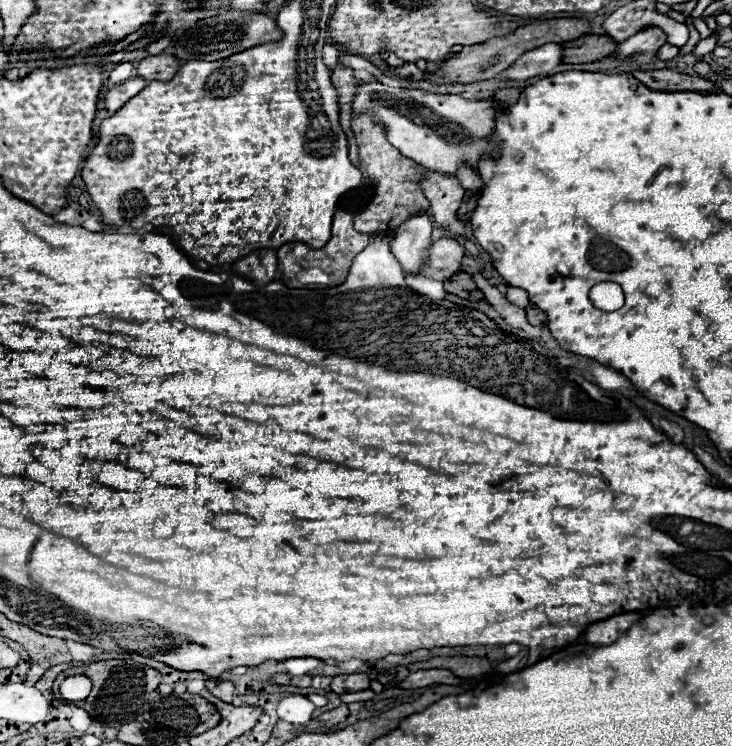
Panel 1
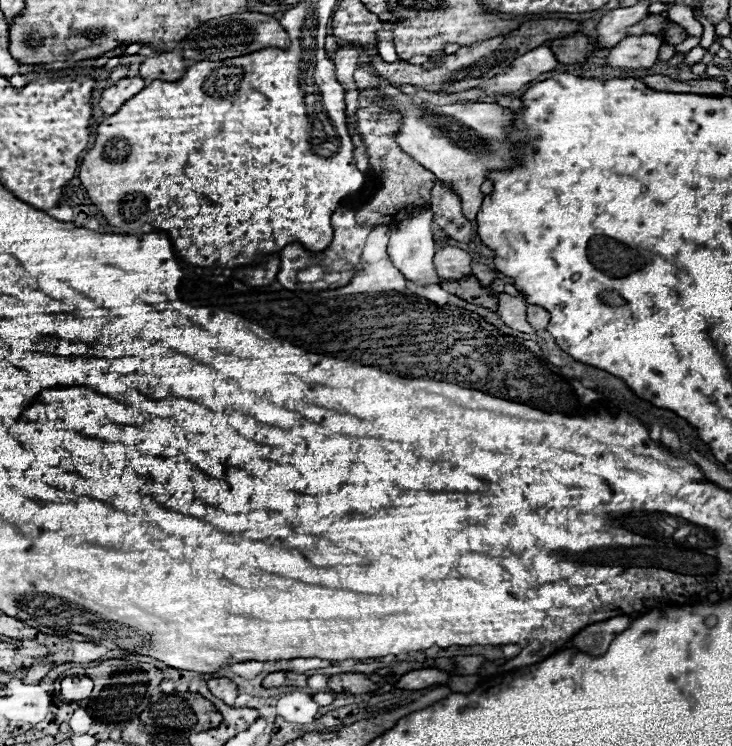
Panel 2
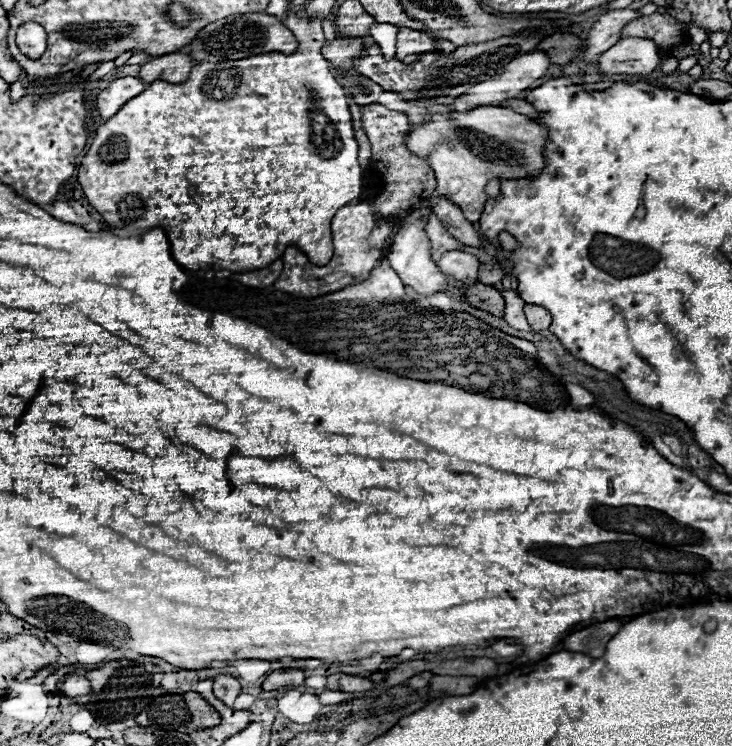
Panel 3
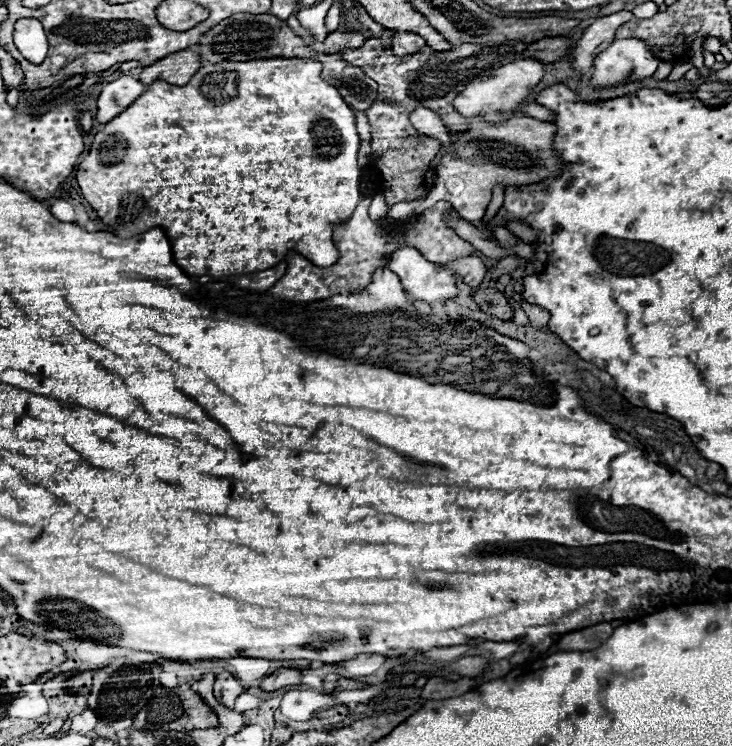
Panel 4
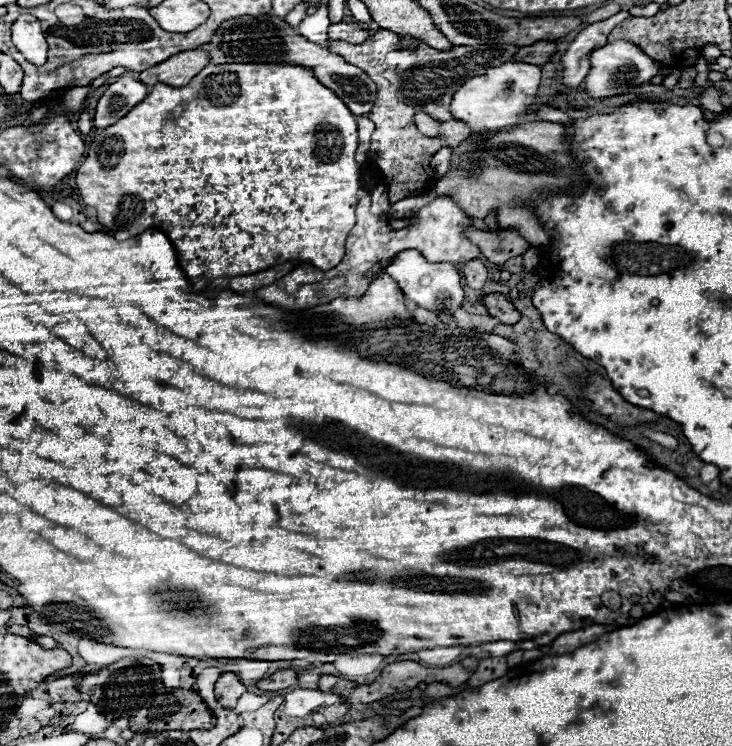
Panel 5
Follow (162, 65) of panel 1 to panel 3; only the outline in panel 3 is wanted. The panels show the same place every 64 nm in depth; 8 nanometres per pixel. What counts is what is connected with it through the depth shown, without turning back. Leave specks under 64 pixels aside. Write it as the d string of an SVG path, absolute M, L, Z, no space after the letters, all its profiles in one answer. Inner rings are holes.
M172 52L172 54L164 54L164 56L148 60L140 70L140 78L144 82L164 80L170 84L180 84L188 80L192 66L196 66L196 62L188 54Z

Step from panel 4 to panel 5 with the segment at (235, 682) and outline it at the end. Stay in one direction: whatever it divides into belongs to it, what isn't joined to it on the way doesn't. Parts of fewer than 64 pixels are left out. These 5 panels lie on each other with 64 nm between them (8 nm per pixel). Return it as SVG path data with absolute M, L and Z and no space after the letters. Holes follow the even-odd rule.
M224 672L216 682L216 698L224 708L234 708L238 698L246 692L246 686L234 672Z

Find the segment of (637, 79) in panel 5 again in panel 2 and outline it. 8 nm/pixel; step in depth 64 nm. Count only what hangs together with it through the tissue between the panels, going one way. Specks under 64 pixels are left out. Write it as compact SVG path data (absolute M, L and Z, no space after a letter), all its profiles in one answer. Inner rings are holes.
M654 34L644 36L626 36L606 56L606 66L624 68L624 70L648 70L658 60L658 48L662 38Z

